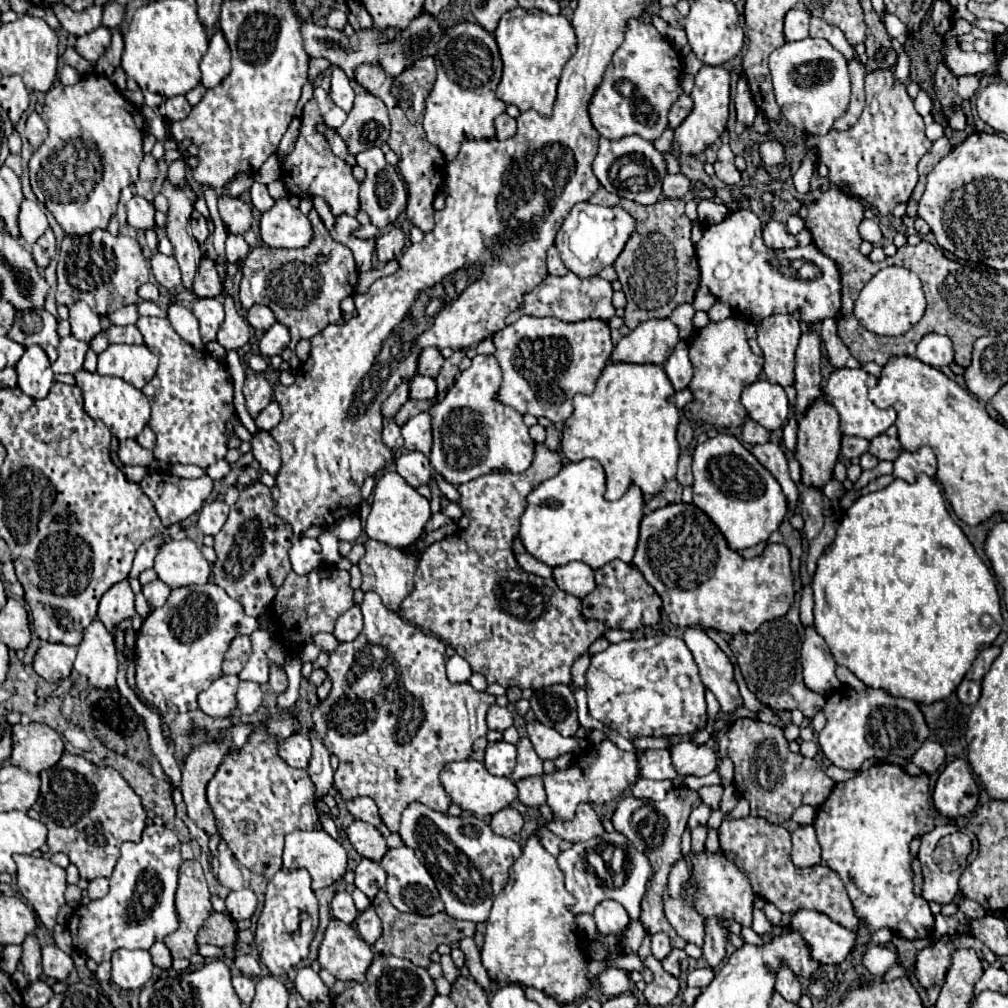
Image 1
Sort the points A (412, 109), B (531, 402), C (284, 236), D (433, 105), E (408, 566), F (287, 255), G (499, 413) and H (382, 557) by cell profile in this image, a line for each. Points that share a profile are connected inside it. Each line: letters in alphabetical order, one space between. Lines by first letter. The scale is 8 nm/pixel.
A
B
C
D
E H
F
G

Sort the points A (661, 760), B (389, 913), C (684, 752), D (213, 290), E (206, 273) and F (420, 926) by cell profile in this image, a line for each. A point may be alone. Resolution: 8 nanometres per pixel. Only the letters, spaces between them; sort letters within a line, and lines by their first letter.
A
B F
C
D E

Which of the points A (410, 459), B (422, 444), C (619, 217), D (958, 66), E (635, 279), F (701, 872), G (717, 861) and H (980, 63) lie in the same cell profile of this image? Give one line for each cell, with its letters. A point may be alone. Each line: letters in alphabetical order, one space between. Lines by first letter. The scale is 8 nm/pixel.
A
B
C
D H
E
F G

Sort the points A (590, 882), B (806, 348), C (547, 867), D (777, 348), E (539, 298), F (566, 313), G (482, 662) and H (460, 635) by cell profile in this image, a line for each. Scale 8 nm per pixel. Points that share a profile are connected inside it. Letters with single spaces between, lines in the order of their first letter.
A
B
C
D
E F
G H

